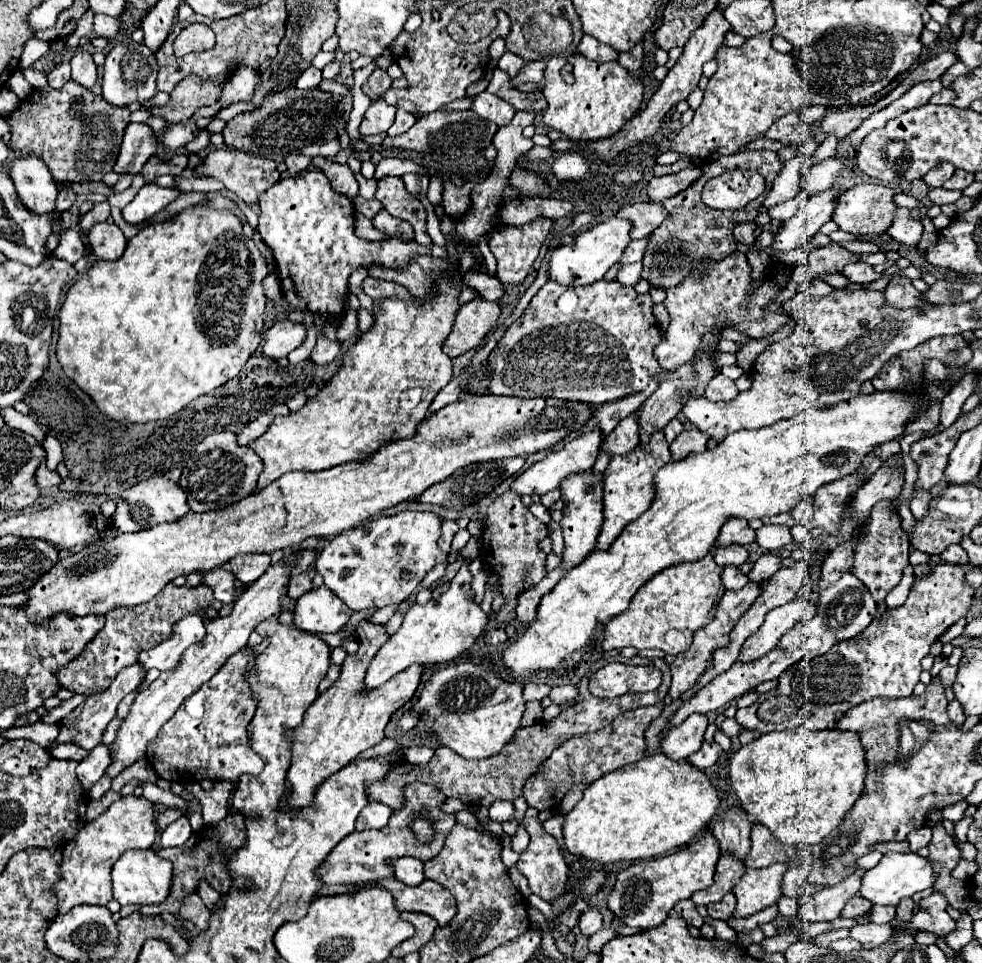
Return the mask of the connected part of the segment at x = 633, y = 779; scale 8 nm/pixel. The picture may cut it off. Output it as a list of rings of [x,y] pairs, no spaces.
[[[658,752],[634,764],[626,764],[626,768],[620,768],[618,772],[608,772],[584,790],[584,798],[564,816],[564,850],[600,864],[656,858],[688,844],[706,822],[712,820],[718,804],[716,788],[704,772],[686,764],[686,760],[674,762]]]

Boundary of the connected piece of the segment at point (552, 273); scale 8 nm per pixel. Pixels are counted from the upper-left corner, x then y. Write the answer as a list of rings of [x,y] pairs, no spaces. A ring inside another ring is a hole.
[[[608,218],[606,222],[580,234],[572,244],[560,244],[558,248],[554,248],[548,262],[548,280],[562,286],[594,284],[602,280],[606,270],[620,260],[628,242],[630,242],[630,222],[622,218]]]

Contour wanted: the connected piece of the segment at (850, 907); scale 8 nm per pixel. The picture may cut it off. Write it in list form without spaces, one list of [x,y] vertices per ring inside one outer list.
[[[854,896],[842,910],[842,918],[858,918],[864,912],[868,912],[870,908],[872,908],[872,904],[868,900],[862,900],[862,896]]]

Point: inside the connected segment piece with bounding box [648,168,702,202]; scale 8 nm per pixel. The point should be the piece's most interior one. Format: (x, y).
(659, 189)

